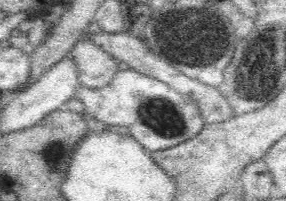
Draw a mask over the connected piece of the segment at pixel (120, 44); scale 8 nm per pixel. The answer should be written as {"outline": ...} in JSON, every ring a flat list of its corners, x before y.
{"outline":[[96,33,96,35,88,35,88,37,90,37,96,45,100,45,102,51,106,51,106,53,108,53,110,57,114,57,116,61,128,63,130,69,136,69,136,71,142,73,142,75,156,77,156,79,168,83,176,93,180,93,180,97,182,97,182,101,184,101,186,105,192,105,192,107,196,105,196,107,200,109,200,113,204,115,202,119,204,119,206,123,222,123,222,121,234,117,234,111,230,109,226,97,224,97,216,87,208,87,208,85,198,83,198,81,194,81,194,79,190,79,190,77,186,77,186,75,180,75,174,67,170,67,168,63,164,63,162,59,158,59,158,57,148,49,148,45,146,45,142,39,130,37,128,33,118,33,118,35,112,35,112,33]]}

